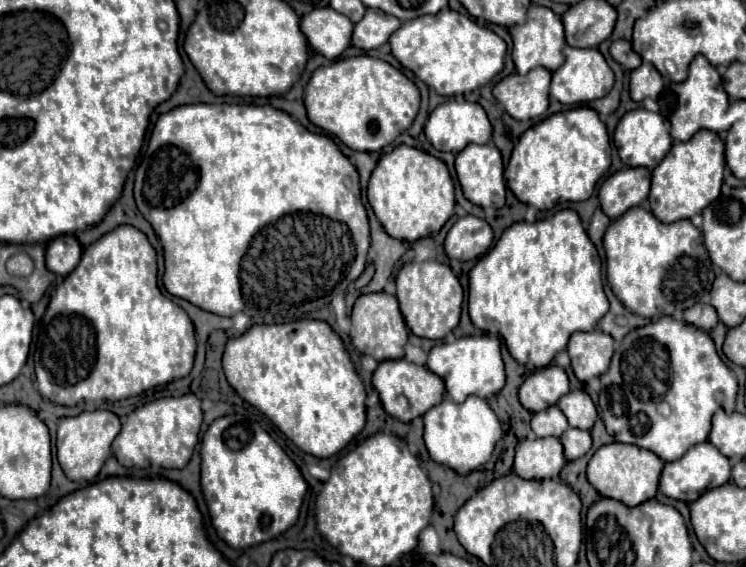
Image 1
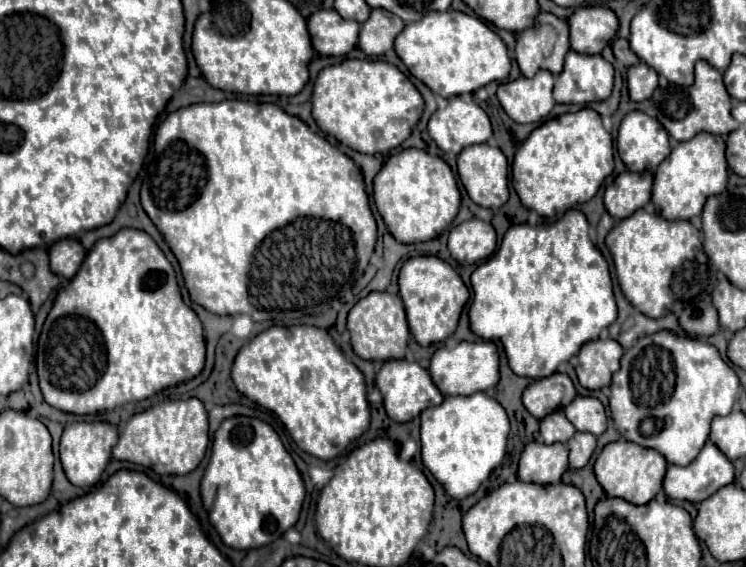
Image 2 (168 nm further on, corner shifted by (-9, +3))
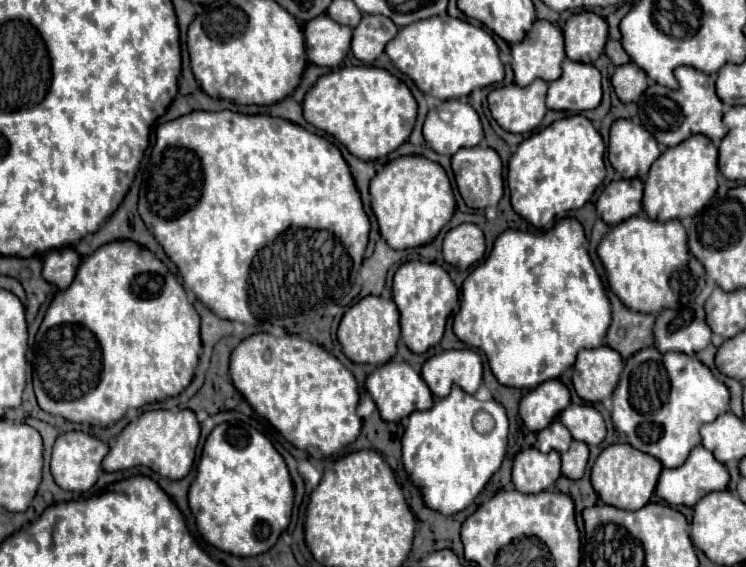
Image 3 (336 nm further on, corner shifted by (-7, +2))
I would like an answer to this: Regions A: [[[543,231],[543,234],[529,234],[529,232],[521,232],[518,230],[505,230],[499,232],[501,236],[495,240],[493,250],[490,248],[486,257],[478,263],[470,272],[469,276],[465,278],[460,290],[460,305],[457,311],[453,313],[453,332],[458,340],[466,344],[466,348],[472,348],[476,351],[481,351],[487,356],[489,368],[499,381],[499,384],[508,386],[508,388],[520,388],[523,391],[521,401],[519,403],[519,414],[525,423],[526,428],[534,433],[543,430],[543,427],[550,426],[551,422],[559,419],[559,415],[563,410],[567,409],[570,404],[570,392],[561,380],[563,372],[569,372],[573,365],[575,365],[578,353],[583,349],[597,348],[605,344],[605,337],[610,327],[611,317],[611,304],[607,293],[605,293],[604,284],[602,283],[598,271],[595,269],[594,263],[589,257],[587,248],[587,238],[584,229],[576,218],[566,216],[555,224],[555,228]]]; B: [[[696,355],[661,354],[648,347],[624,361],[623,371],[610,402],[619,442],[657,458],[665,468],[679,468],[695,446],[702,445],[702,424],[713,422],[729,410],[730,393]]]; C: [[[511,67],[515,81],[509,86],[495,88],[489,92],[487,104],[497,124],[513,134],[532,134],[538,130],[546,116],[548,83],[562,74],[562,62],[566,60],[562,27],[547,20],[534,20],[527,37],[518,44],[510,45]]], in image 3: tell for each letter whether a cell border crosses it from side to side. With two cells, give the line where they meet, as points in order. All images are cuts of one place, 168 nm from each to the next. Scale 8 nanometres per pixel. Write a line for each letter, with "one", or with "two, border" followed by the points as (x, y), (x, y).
A: two, border (560, 379), (546, 379), (532, 389), (523, 392)
B: one
C: two, border (514, 83), (524, 86), (537, 78), (543, 79), (547, 83)

